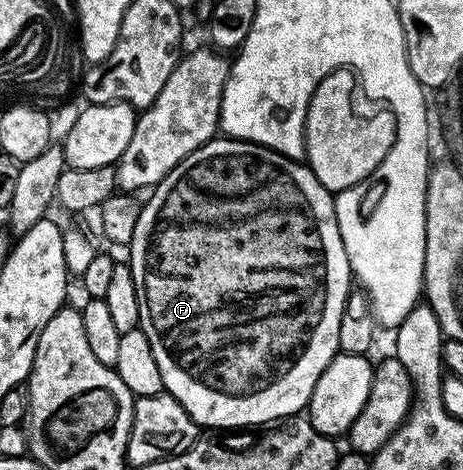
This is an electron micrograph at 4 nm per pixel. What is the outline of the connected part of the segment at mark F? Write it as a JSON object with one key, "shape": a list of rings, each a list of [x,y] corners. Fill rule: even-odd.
{"shape":[[[215,136],[180,160],[180,164],[176,164],[176,168],[172,168],[172,172],[149,191],[150,199],[142,202],[142,215],[128,247],[128,265],[136,284],[136,300],[140,304],[138,325],[144,336],[148,336],[148,344],[152,344],[152,356],[156,356],[165,393],[171,394],[199,427],[234,430],[241,422],[246,426],[265,427],[301,415],[309,407],[316,380],[320,380],[324,368],[328,368],[335,354],[339,353],[340,320],[344,316],[346,300],[352,293],[352,275],[348,252],[338,237],[334,194],[320,184],[306,164],[292,159],[257,146],[255,142]],[[210,222],[226,222],[226,230]]]}

